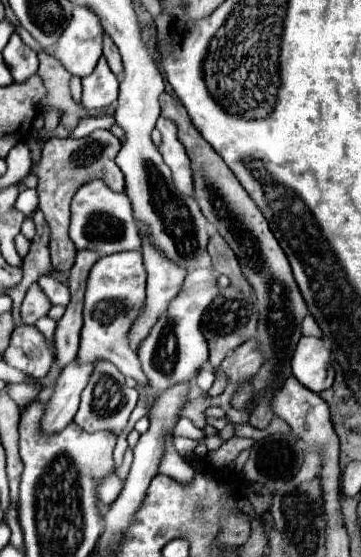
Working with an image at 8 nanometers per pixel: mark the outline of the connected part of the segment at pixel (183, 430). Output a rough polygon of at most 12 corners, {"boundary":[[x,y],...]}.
{"boundary":[[187,417],[175,425],[175,435],[201,441],[205,433]]}

